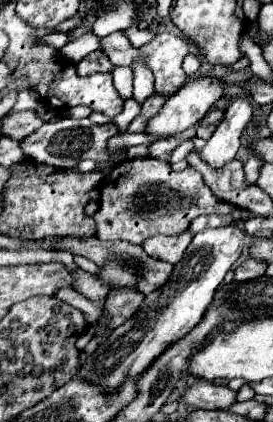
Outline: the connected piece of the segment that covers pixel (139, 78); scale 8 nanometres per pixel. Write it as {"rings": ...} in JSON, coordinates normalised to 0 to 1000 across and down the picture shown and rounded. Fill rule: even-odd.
{"rings":[[[502,154],[502,164],[487,164],[495,173],[495,192],[487,192],[487,235],[502,244],[531,244],[568,216],[560,216],[560,173],[546,173],[546,164],[531,164],[531,154]]]}

